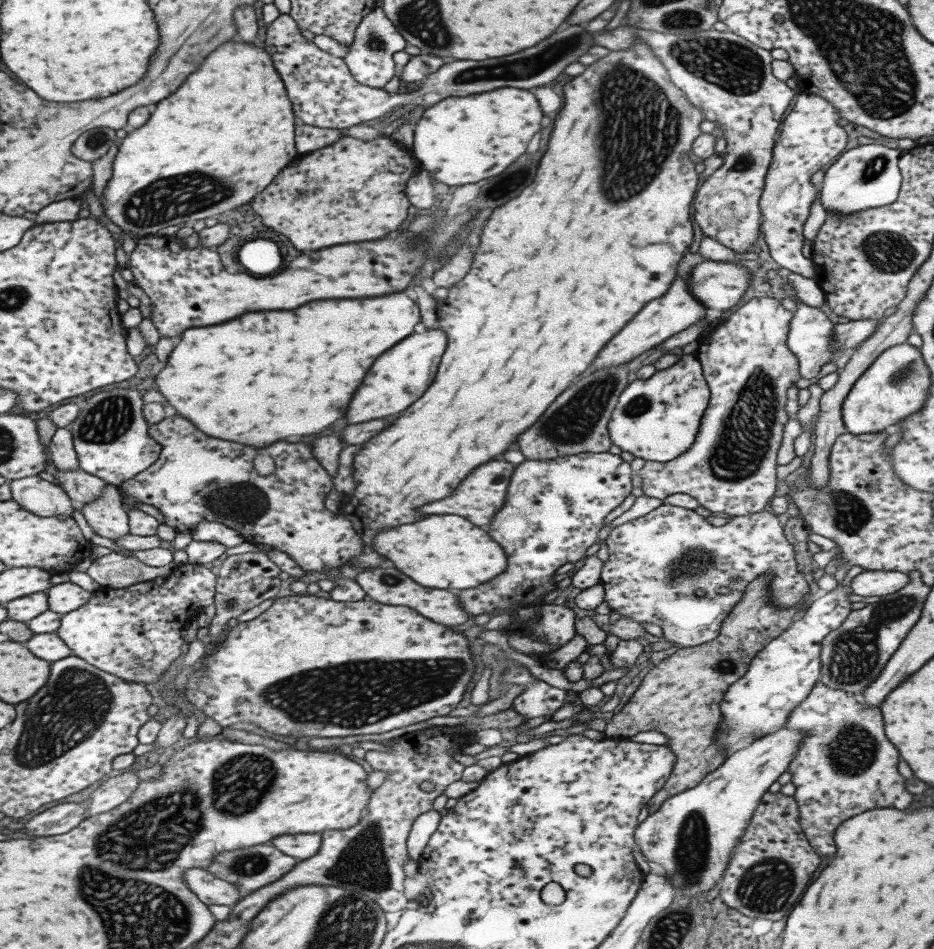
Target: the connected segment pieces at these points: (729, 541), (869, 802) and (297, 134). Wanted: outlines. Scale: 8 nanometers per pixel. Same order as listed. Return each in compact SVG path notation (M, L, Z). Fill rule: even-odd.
M661 504L655 510L647 513L645 516L624 522L617 527L610 530L607 537L604 539L605 546L607 546L607 560L603 562L601 572L599 575L599 583L604 590L603 601L609 607L610 611L618 612L620 618L631 618L635 622L642 624L653 624L661 628L661 639L667 640L673 644L674 647L693 647L702 645L704 642L713 640L718 635L720 624L724 618L732 610L735 603L740 600L745 592L746 586L755 578L761 576L763 573L770 574L770 584L768 584L768 591L770 592L770 603L774 607L785 607L794 605L802 599L802 596L809 591L809 585L803 579L804 572L798 570L795 562L795 554L793 547L783 534L781 524L777 519L777 515L767 511L759 511L753 514L745 514L739 517L728 517L728 521L721 526L711 526L703 517L695 513L693 510L684 509L680 506L671 506L668 504ZM725 586L731 588L731 594L719 595L717 588Z
M820 682L815 683L808 695L786 718L785 728L804 730L805 734L789 762L786 772L791 775L790 782L795 787L792 797L795 799L799 827L803 831L808 843L819 856L831 856L835 852L833 833L837 826L848 818L869 810L869 808L897 808L903 810L911 802L911 794L905 790L903 778L897 774L895 764L899 760L897 750L887 742L883 736L883 722L855 722L859 706L838 706L837 704L855 704L851 693L842 690L833 690ZM847 728L863 730L867 734L841 734Z
M295 117L294 147L297 154L319 150L337 142L342 137L342 130L311 127L301 123Z

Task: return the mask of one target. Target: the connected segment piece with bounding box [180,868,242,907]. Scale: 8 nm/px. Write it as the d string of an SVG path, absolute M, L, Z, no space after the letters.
M186 868L180 876L187 888L203 904L224 904L233 906L241 900L242 893L234 884L219 880L215 875L202 868Z

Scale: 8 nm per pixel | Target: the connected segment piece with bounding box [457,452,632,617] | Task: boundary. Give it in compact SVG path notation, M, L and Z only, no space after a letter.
M597 452L597 453L579 453L574 455L569 455L568 457L557 457L552 459L545 460L533 460L533 459L525 459L519 464L514 465L513 474L511 474L511 478L509 478L509 482L506 488L505 500L503 504L493 513L491 520L489 521L489 526L487 526L487 530L489 530L489 536L505 550L505 557L507 557L507 565L503 573L499 578L495 578L493 582L489 582L489 586L477 586L477 588L473 588L473 590L459 590L457 592L457 598L459 598L459 604L463 606L463 610L467 612L467 614L471 614L471 616L477 616L479 614L498 614L498 612L504 612L508 610L508 608L516 608L516 607L525 607L530 604L539 603L540 600L548 594L551 596L552 594L552 578L555 574L555 570L559 568L559 566L563 566L564 564L570 563L574 564L576 561L580 560L584 556L585 550L591 546L591 544L595 544L598 542L597 532L601 528L601 522L603 522L603 518L613 510L616 506L619 506L620 502L623 502L627 496L630 494L631 486L631 469L629 463L623 461L620 455L611 454L608 452Z

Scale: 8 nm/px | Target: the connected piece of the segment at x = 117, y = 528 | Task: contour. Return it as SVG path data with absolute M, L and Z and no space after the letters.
M109 483L100 499L80 505L82 514L94 532L113 541L131 533L130 516L123 508L124 498L117 485Z

